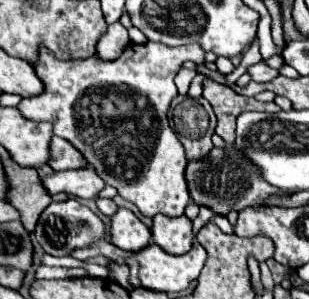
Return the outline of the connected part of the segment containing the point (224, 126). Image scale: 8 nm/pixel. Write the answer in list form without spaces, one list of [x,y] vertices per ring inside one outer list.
[[[206,79],[202,83],[204,91],[202,97],[212,105],[216,117],[218,117],[218,129],[216,133],[228,143],[232,145],[236,139],[236,117],[244,111],[280,111],[276,103],[260,103],[254,97],[242,97],[238,93],[234,93],[230,87],[214,83],[210,79]]]

